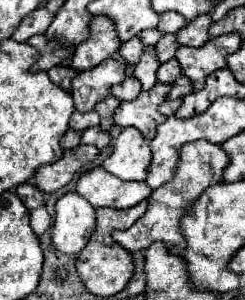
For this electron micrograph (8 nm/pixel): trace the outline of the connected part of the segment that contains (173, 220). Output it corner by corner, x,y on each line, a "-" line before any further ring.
197,140
191,144
185,144
179,150
179,162
175,168
175,176
171,182
155,188
149,196
149,204
145,214
127,230
115,230
113,240
123,246
127,252
139,252
145,250
153,242
163,242
169,250
169,254
183,254
185,250
185,238
179,230
179,218
185,212
185,208
209,186
221,182
223,166
227,166
227,154
223,154
223,148
219,144
211,144
207,140

